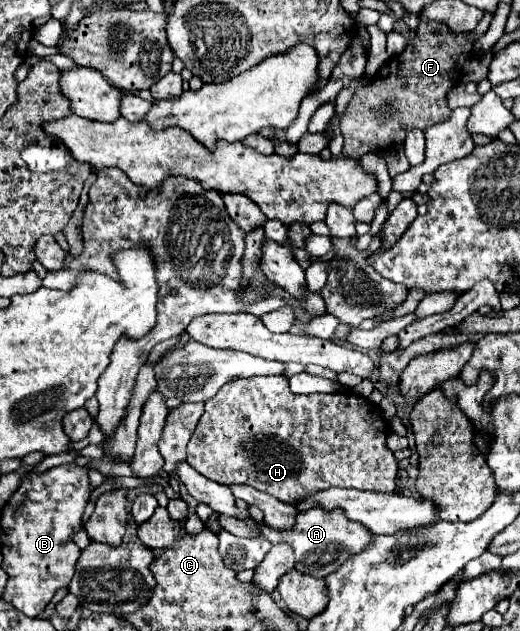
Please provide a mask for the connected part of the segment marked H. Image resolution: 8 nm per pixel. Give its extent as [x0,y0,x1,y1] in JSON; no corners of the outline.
[187,376,399,502]

